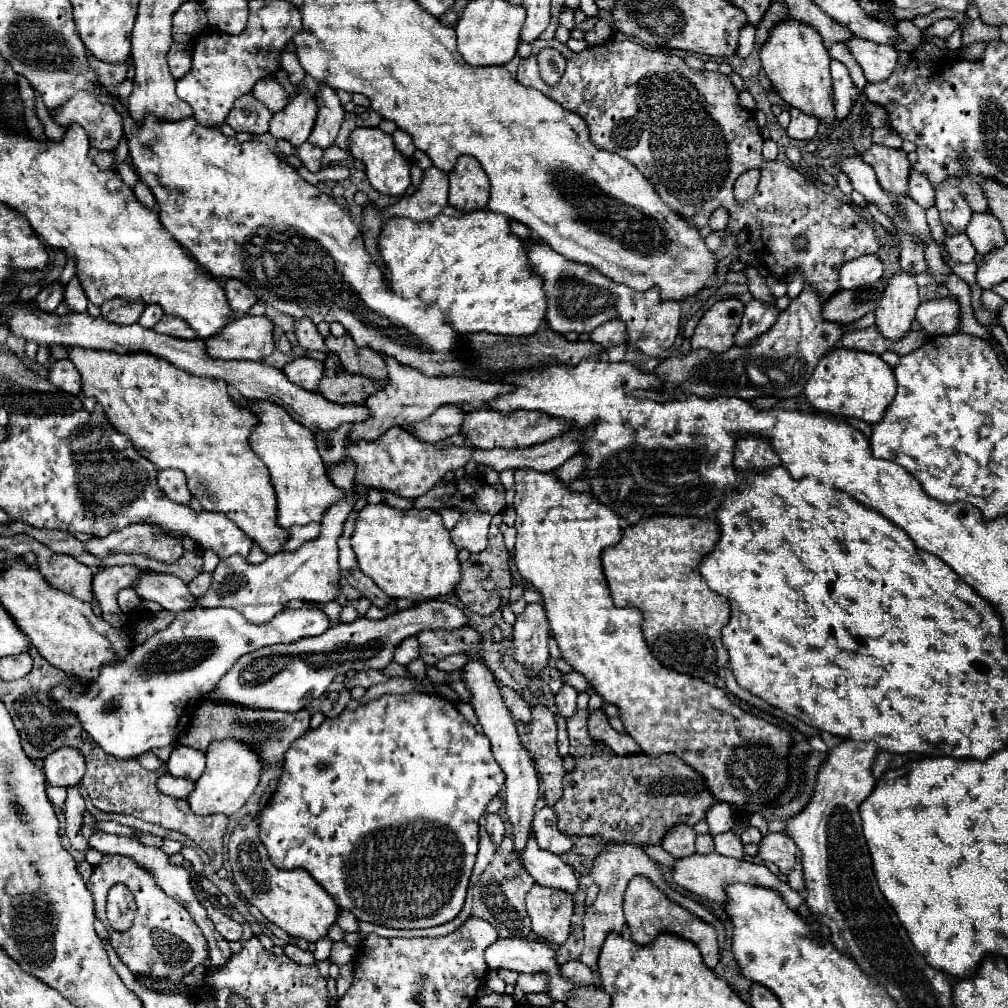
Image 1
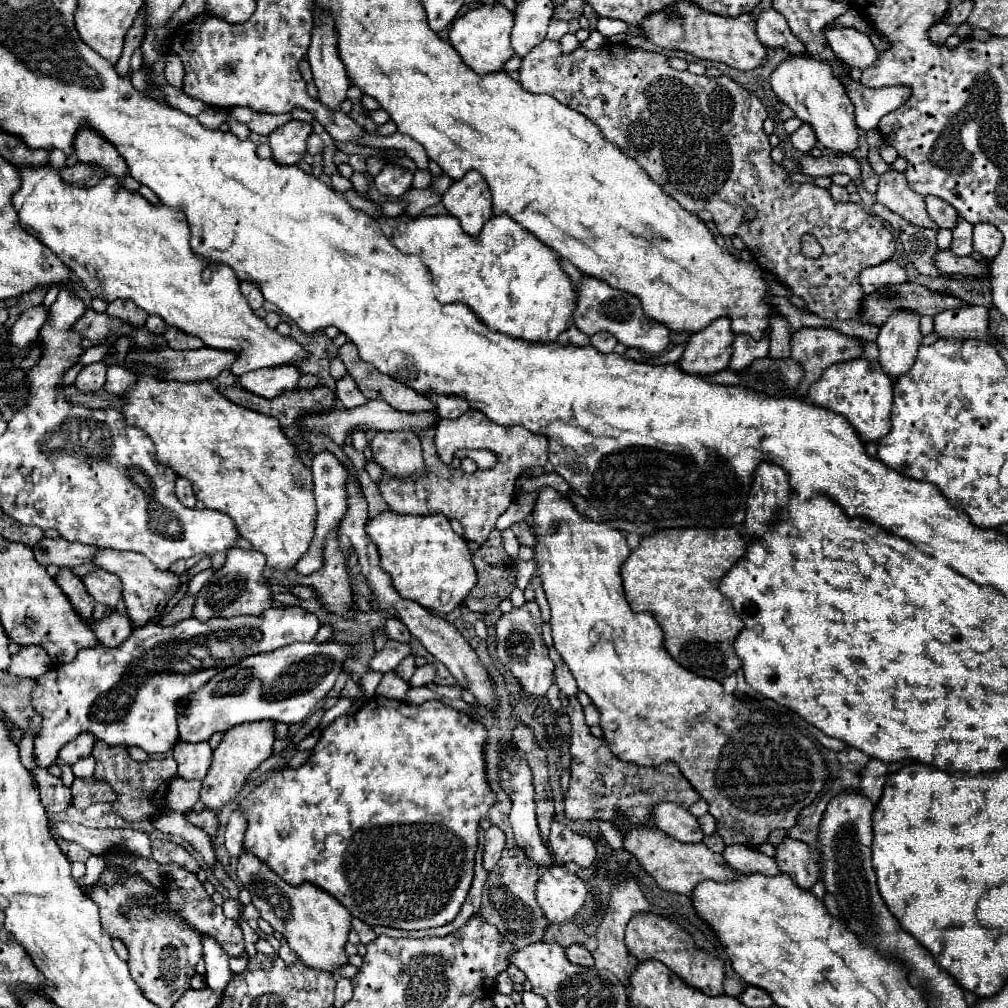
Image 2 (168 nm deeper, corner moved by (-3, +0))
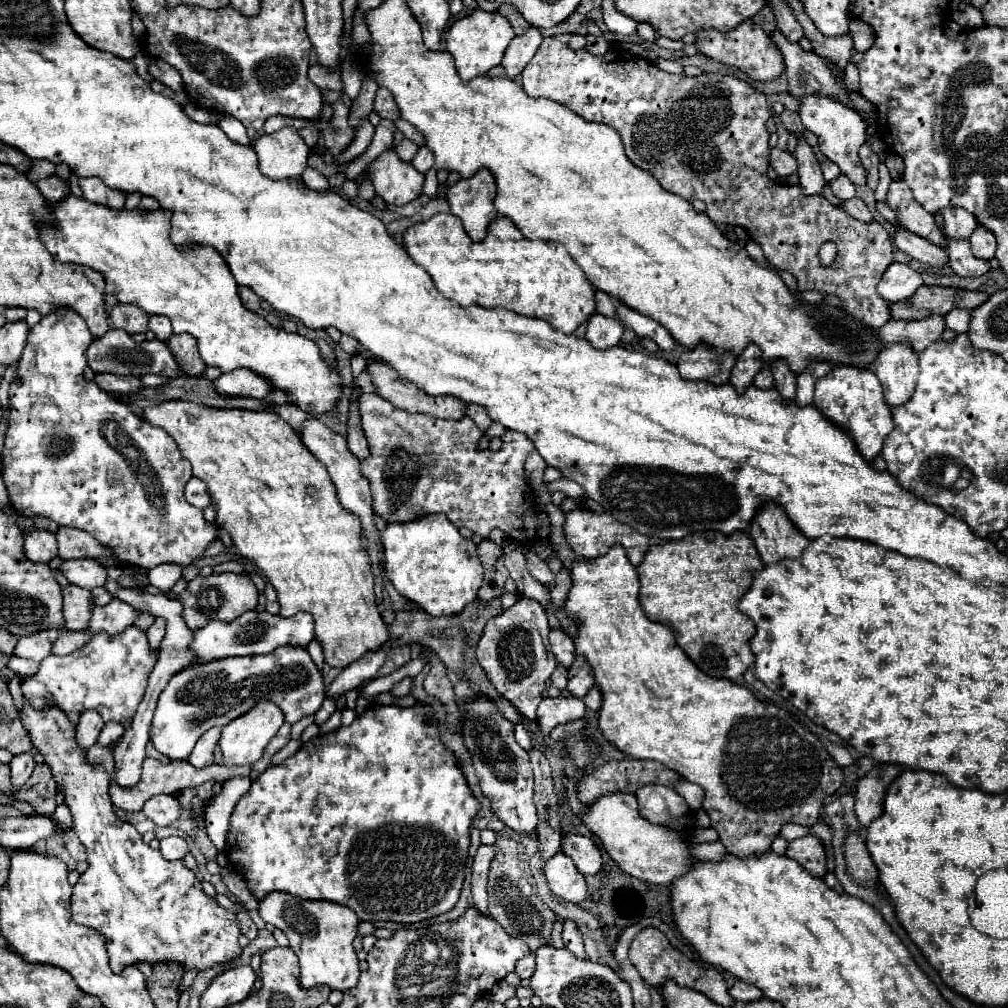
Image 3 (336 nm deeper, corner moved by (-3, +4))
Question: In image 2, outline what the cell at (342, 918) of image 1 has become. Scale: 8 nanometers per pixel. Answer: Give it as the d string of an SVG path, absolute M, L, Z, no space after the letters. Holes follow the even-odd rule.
M354 919L352 921L352 927L354 927L354 931L360 935L360 941L364 943L364 945L368 945L370 941L374 941L378 935L372 931L372 927L368 927L368 925L364 925L360 919Z

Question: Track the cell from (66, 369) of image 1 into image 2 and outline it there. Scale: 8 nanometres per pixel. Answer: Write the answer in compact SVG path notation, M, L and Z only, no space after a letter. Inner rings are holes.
M92 363L82 369L76 379L76 389L80 391L100 391L106 383L106 363Z

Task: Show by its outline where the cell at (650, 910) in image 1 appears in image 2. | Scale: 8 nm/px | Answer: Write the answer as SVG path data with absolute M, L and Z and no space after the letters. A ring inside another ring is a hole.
M638 913L626 927L626 947L628 951L642 963L656 959L664 963L668 969L672 969L686 985L696 987L698 991L706 995L724 995L722 981L724 981L724 965L714 955L708 955L706 951L700 951L692 937L680 929L676 923L652 915L652 913Z

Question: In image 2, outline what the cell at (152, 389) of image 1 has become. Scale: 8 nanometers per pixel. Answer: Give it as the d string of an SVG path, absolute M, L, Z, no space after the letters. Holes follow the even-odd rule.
M136 371L138 383L124 393L122 413L126 415L126 423L140 427L150 435L156 445L158 461L170 465L180 477L186 477L194 485L194 493L198 501L206 509L222 511L232 517L238 535L252 543L254 551L260 551L266 557L264 577L272 585L296 587L306 585L316 593L316 599L328 613L336 613L346 619L354 619L354 591L350 583L350 567L348 567L348 551L342 549L338 535L334 539L326 539L324 547L324 565L314 571L314 575L302 575L296 571L298 559L308 551L310 541L314 537L314 517L316 503L312 497L314 483L310 475L310 467L300 459L294 443L286 437L278 419L270 415L262 415L236 403L224 399L212 381L202 383L178 383L178 381L162 381L154 375L144 375Z

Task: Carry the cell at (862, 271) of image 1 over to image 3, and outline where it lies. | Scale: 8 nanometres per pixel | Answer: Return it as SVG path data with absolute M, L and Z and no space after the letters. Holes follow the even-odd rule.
M892 263L878 281L878 293L886 301L902 301L914 295L922 285L920 273L910 269L906 263Z

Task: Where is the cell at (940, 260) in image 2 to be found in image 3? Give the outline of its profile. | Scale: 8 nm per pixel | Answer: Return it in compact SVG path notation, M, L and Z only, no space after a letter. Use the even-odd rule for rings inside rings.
M906 229L896 231L894 241L896 241L898 249L902 249L912 259L922 261L924 265L930 265L930 267L948 267L948 255L944 251L946 247L934 245L928 239L922 239L922 237L918 237L918 235L914 235L914 233L906 231Z

